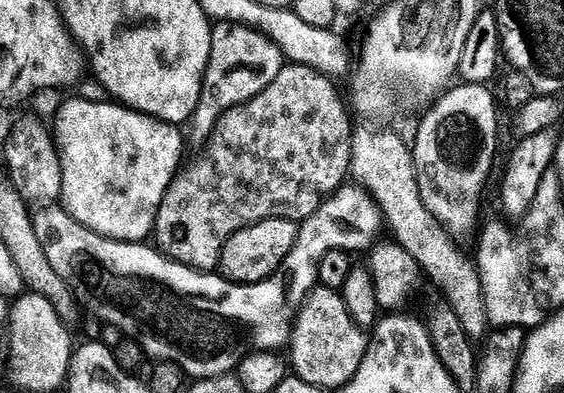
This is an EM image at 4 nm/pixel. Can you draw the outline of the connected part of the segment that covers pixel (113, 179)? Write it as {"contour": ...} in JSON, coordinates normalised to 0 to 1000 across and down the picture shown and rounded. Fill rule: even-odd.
{"contour":[[[133,249],[115,262],[98,300],[94,349],[113,443],[108,524],[129,560],[183,606],[259,618],[275,583],[289,501],[326,410],[326,333],[188,257]]]}

